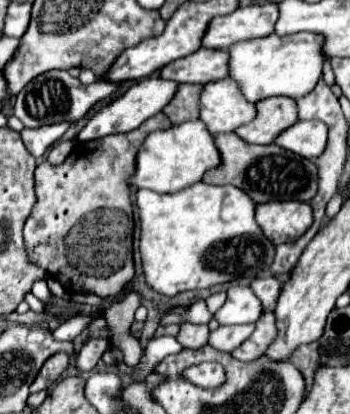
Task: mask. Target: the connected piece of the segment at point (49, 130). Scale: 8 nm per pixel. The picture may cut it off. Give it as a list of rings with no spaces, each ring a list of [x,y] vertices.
[[[54,123],[54,125],[42,125],[36,129],[24,129],[22,131],[22,141],[26,149],[34,157],[42,157],[46,149],[64,135],[64,131],[70,127],[70,123]]]

